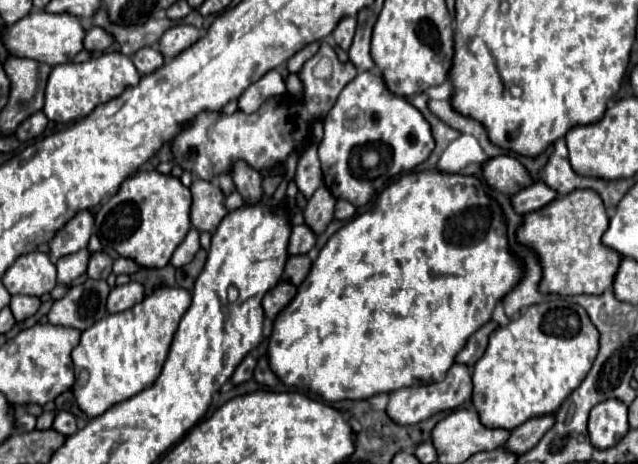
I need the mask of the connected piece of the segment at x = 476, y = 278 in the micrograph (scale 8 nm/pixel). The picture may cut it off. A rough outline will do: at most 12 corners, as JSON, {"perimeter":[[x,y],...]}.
{"perimeter":[[475,177],[325,243],[269,367],[331,403],[445,377],[519,283]]}

